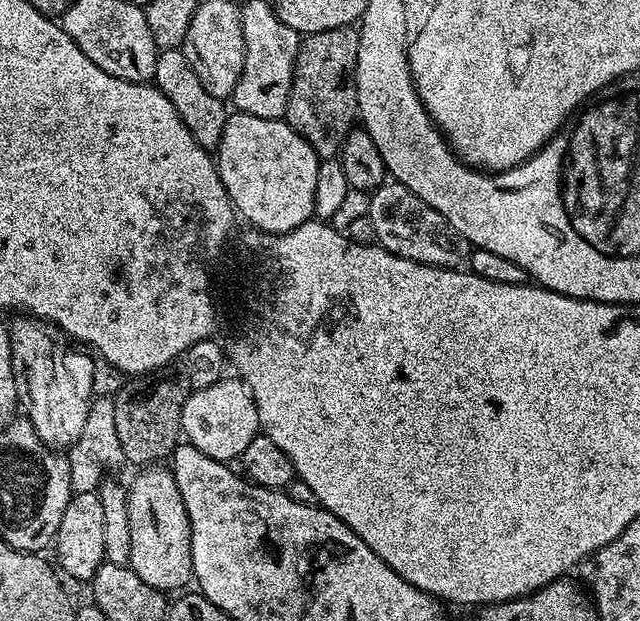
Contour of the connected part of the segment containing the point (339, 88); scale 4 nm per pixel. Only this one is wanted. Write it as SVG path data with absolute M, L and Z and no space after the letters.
M332 28L308 33L297 51L291 82L291 98L283 117L317 152L318 157L333 158L340 153L347 134L355 126L357 111L358 29Z

